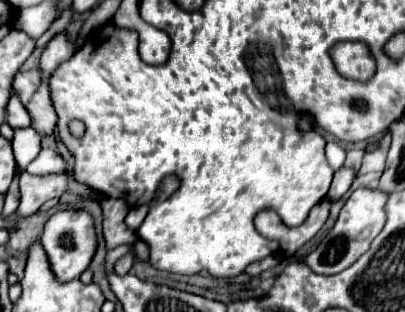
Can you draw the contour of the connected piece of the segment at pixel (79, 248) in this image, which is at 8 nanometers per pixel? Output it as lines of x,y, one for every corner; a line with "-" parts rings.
68,208
68,210
58,210
56,214
52,214
44,226
42,232
42,246
50,258
50,264
56,272
56,278
60,282
68,282
78,278
92,262
96,248
98,248
98,238
96,238
96,230
94,230
94,218
86,212
86,210
76,210
76,208

